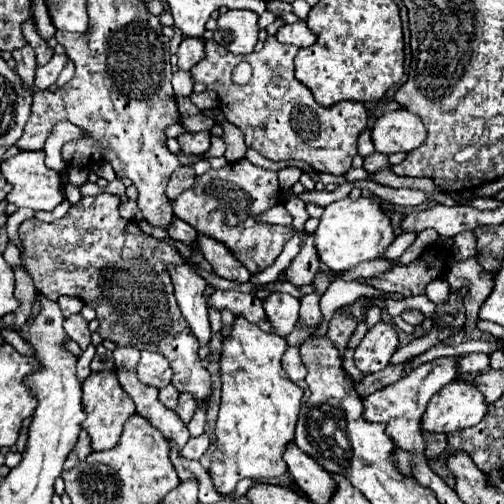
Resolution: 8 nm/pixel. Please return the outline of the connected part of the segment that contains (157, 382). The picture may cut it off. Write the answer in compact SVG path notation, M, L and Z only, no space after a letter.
M147 350L141 352L137 374L139 374L139 380L155 388L165 388L173 376L169 360L157 352L147 352Z

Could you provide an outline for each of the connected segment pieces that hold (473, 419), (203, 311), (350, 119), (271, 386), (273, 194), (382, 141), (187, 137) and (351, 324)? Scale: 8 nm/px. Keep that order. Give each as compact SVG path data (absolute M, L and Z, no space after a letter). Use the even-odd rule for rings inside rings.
M451 382L447 386L443 386L427 404L427 412L423 412L423 430L425 432L441 432L441 434L449 434L455 430L463 430L463 428L471 428L475 424L479 424L483 420L487 412L487 404L483 400L483 394L467 384L467 382Z
M189 264L167 266L167 272L173 280L175 298L181 306L185 320L189 322L199 344L207 344L211 340L211 330L205 302L205 286L207 286L205 278L199 276Z
M269 36L265 40L265 46L261 52L235 56L229 50L221 48L215 40L205 42L205 52L207 52L207 56L199 64L195 64L195 68L191 68L193 80L203 82L207 86L207 90L217 92L221 112L225 114L225 118L231 124L235 124L245 134L245 144L249 148L257 150L259 154L263 154L269 160L301 160L301 162L309 164L315 172L327 172L333 176L347 174L347 170L351 168L351 160L357 156L357 138L367 128L365 106L361 102L339 102L335 106L321 108L315 102L313 94L303 84L299 84L299 80L293 76L293 58L297 56L299 48L285 46L285 44L277 42L275 36ZM243 60L251 62L253 76L249 80L249 84L237 86L231 80L231 72L233 72L235 64L239 64Z
M243 316L235 318L231 336L223 340L219 360L223 394L215 422L217 448L209 466L209 476L219 494L231 494L243 478L279 478L287 472L283 452L295 434L303 390L281 368L285 350L283 338L263 332Z
M241 158L221 170L209 170L203 176L197 176L195 184L173 200L173 212L197 232L211 236L213 240L221 240L251 274L257 274L277 260L283 244L293 236L293 228L255 222L255 216L279 202L281 188L277 184L277 172L253 166L247 158Z
M399 108L395 112L383 114L373 130L371 140L375 144L375 150L381 154L395 154L395 152L411 152L419 148L427 138L427 130L419 116L407 112L405 108Z
M185 132L177 138L177 142L185 154L205 154L211 146L211 134L209 132L199 132L199 134Z
M339 310L335 312L335 316L333 316L331 324L329 324L327 338L331 338L331 340L333 340L333 344L337 346L337 350L339 350L341 354L345 352L347 342L349 342L349 338L351 338L351 334L353 334L355 326L357 326L357 322L355 322L353 318L349 318L349 316L341 314Z

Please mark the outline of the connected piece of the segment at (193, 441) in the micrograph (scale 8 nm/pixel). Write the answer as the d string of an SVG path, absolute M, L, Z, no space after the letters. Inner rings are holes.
M201 434L197 438L189 438L189 442L183 446L181 454L185 458L189 458L189 460L199 460L205 454L207 448L209 448L209 436L207 434Z

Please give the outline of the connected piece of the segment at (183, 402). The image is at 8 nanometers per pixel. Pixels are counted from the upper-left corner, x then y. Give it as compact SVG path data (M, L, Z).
M183 392L181 396L179 396L179 404L177 404L177 414L179 414L179 418L187 424L189 420L191 420L191 416L193 416L193 412L195 412L195 398L193 396L187 396L187 392Z

